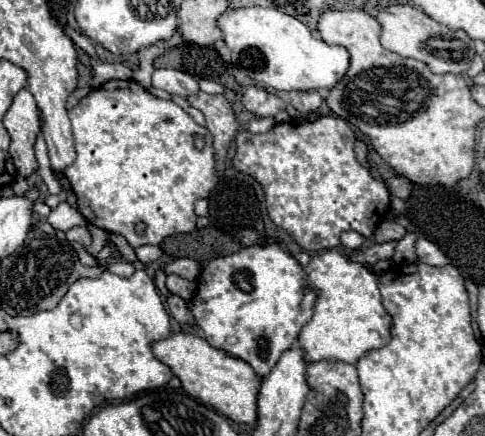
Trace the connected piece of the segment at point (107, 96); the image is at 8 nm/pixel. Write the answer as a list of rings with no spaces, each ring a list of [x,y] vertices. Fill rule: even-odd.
[[[112,79],[94,89],[70,111],[70,121],[78,157],[66,169],[66,177],[78,197],[78,211],[88,223],[122,235],[134,249],[140,245],[160,245],[164,237],[196,229],[194,201],[208,197],[218,181],[216,151],[206,127],[194,123],[174,101],[154,97],[132,79]],[[196,135],[204,135],[206,139],[202,149],[194,145]]]

